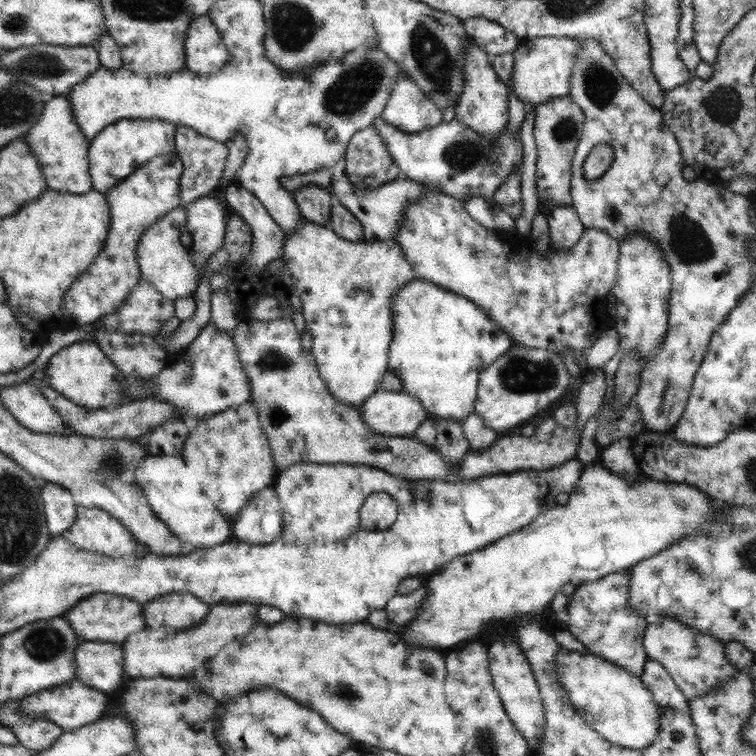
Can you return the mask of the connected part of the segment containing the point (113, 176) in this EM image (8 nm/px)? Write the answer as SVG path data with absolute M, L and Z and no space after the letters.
M127 118L105 126L89 143L89 175L93 188L106 194L119 181L158 155L175 154L176 125L160 119Z

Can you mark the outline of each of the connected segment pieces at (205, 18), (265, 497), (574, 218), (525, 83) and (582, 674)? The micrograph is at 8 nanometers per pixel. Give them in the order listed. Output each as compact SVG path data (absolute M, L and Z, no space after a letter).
M208 15L197 16L184 39L185 68L198 74L216 74L230 63L230 52Z
M272 486L263 488L255 492L240 512L230 520L232 537L251 546L270 546L282 532L283 517L276 491Z
M573 206L553 207L546 213L550 225L550 239L553 250L571 249L584 233L578 214Z
M536 37L524 40L514 52L514 68L510 95L514 95L524 104L534 107L554 97L563 97L569 94L572 69L579 54L581 42L570 37Z
M561 647L556 657L556 670L568 700L576 714L612 745L642 751L656 740L659 731L659 707L646 690L640 677L620 666L586 651L578 653Z

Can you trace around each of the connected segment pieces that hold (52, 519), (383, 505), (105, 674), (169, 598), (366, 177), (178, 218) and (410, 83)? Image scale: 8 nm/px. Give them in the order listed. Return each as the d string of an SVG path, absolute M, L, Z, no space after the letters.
M40 482L45 521L51 536L60 536L72 528L77 503L69 490L50 482Z
M385 492L372 493L366 497L359 512L360 524L366 530L383 531L397 519L398 503Z
M80 641L82 644L76 647L76 678L85 686L102 693L111 693L118 689L124 680L122 668L122 648L116 644L108 644L102 641Z
M166 593L149 602L144 609L144 620L150 628L188 630L200 624L210 605L190 593Z
M372 125L350 139L345 160L345 174L354 186L376 188L401 176L383 138Z
M184 206L160 218L142 234L137 245L137 262L141 280L150 283L166 298L186 298L195 296L199 281L198 270L192 262L190 251L180 241L182 231L187 227L187 213Z
M402 73L393 82L381 116L398 130L414 134L440 124L443 111L406 73Z

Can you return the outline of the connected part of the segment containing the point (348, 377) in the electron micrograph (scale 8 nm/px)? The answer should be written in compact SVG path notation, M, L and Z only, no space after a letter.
M302 218L298 229L284 236L283 261L292 275L294 292L302 303L305 328L312 336L313 354L319 375L334 398L345 405L359 408L381 386L389 368L388 348L393 332L393 294L406 283L417 279L406 262L402 249L393 240L349 242L336 235L328 226Z

